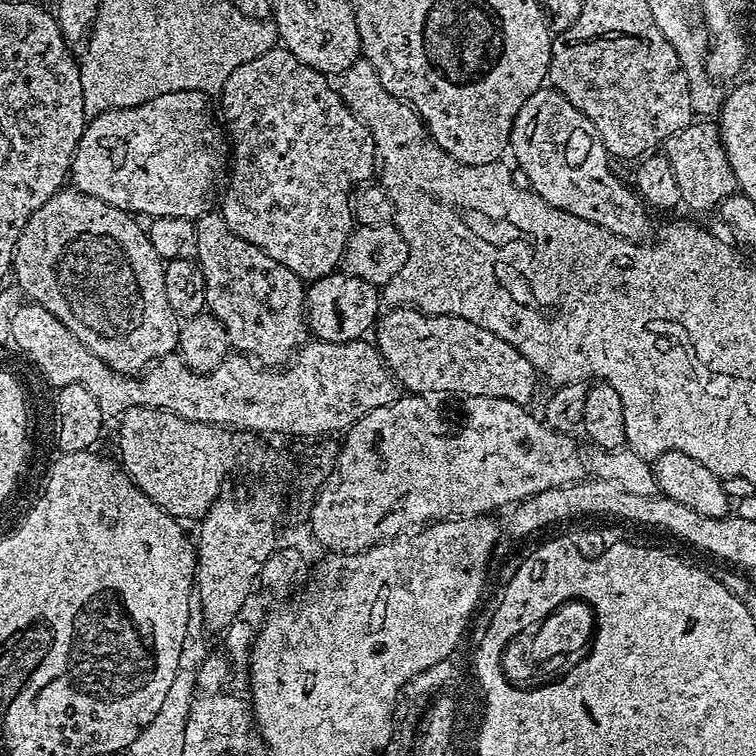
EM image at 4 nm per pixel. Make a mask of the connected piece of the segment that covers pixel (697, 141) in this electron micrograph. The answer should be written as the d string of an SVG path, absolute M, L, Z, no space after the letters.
M696 120L680 132L670 135L663 145L663 153L671 162L675 181L682 191L681 203L694 210L712 211L726 197L737 191L736 175L730 170L724 144L721 142L719 125L712 120Z

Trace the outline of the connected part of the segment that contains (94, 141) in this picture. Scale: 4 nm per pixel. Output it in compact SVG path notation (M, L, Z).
M178 90L158 94L133 108L111 108L91 117L84 125L84 133L76 147L76 158L72 161L70 180L76 183L73 184L75 191L98 198L123 212L147 218L169 216L196 221L202 214L213 211L230 172L230 152L227 147L224 149L226 140L217 113L213 105L212 108L208 105L208 100L205 93Z

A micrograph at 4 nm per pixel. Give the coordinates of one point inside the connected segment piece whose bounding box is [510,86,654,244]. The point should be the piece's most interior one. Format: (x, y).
(562, 155)

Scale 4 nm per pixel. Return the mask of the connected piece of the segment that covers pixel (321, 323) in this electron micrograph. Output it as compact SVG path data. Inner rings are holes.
M347 274L324 276L307 285L306 315L311 335L317 341L358 340L367 337L375 329L382 315L382 292L377 285L357 276Z

